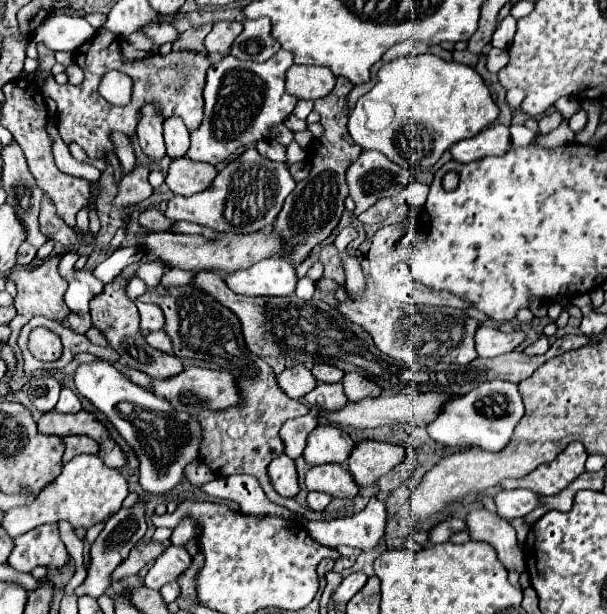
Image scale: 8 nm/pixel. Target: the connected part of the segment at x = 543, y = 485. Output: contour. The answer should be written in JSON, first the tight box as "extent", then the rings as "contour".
{"extent":[500,442,588,496],"contour":[[[570,442],[556,460],[550,464],[538,466],[534,472],[530,472],[524,478],[512,478],[504,480],[500,486],[504,490],[516,490],[516,488],[528,488],[542,496],[552,496],[562,492],[570,482],[574,482],[584,472],[584,462],[588,454],[586,448],[580,442]]]}

